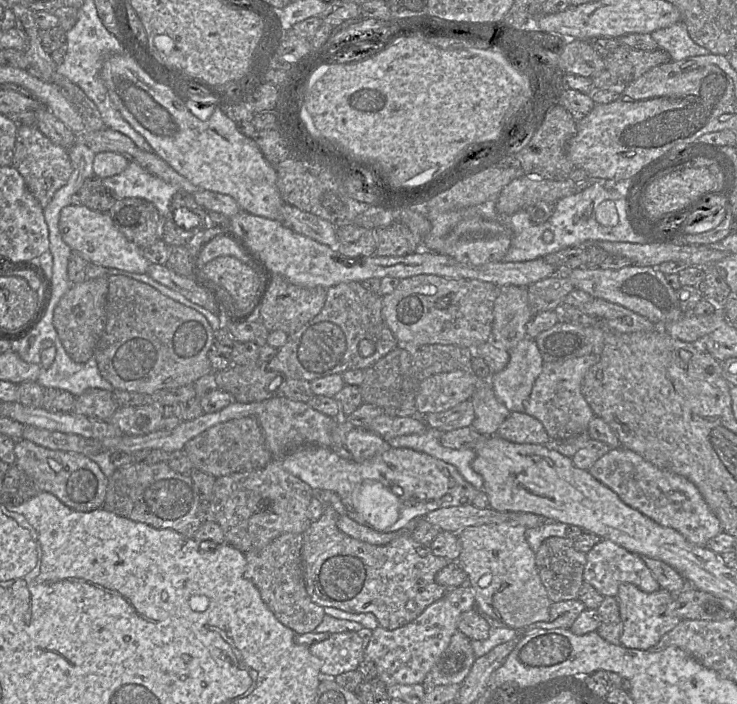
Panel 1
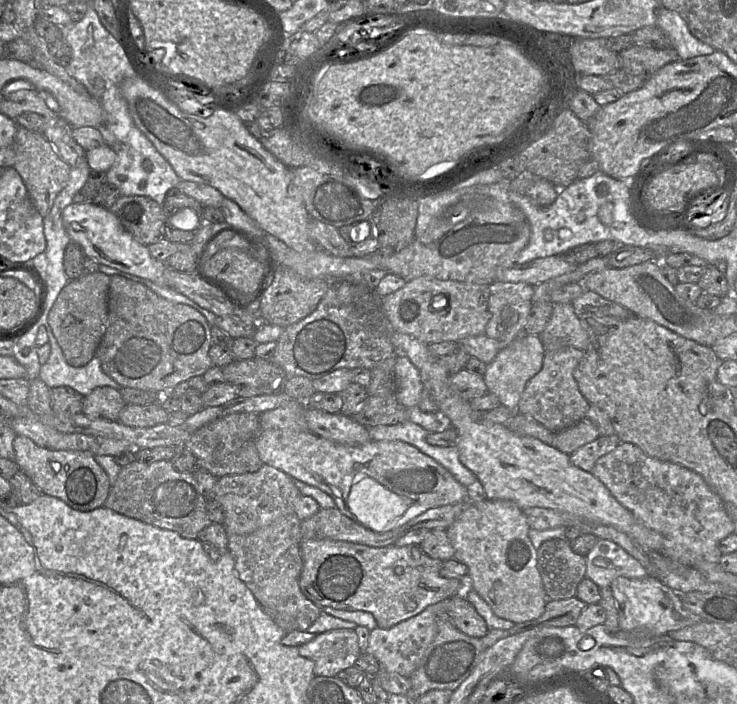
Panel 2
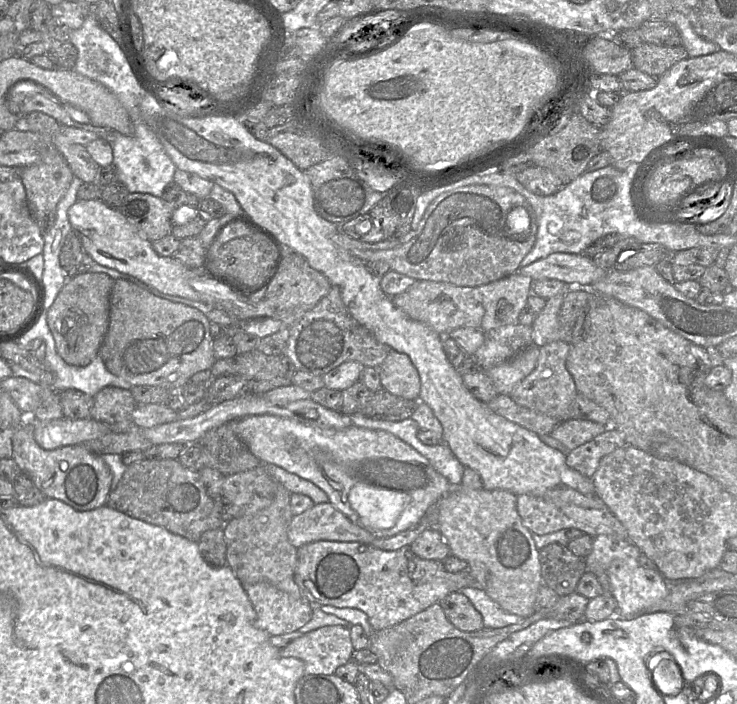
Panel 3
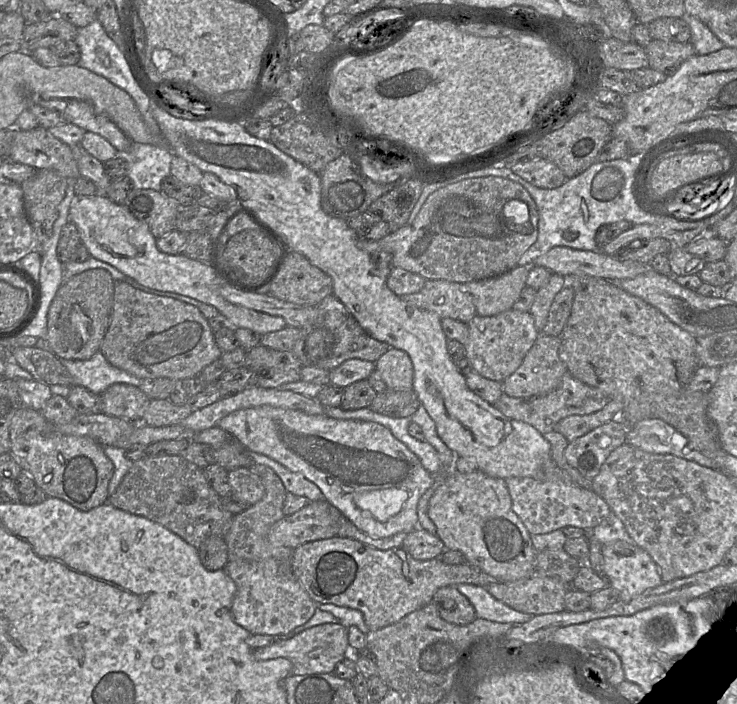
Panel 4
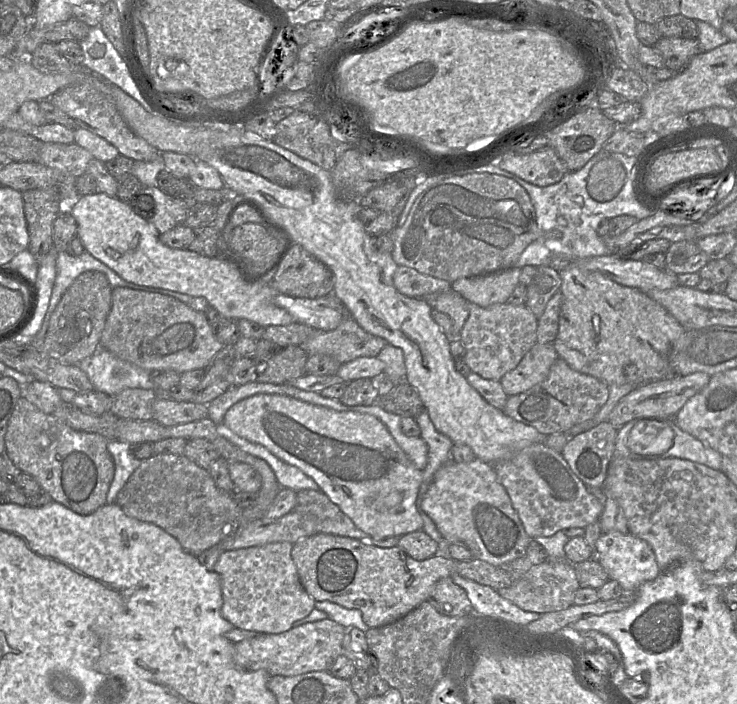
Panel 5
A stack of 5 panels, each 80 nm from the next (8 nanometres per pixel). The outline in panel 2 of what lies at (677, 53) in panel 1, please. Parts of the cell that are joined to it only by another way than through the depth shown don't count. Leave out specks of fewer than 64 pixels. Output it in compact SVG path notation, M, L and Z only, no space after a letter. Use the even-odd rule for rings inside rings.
M663 7L658 13L656 25L668 36L670 46L677 51L681 60L715 51L692 35L684 19L675 11Z

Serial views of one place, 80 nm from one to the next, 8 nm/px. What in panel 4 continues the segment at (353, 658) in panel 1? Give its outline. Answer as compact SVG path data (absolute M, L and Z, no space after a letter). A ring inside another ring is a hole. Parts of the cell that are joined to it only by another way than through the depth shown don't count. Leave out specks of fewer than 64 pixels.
M340 623L319 624L303 630L292 638L278 640L253 650L256 660L289 659L293 664L291 675L333 673L335 666L349 655L348 628Z

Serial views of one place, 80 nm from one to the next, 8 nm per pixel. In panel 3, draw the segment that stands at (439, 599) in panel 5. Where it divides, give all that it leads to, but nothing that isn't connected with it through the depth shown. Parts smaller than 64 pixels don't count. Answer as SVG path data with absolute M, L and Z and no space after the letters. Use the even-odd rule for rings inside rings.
M461 592L450 593L439 604L447 619L461 631L473 632L485 627L480 612Z

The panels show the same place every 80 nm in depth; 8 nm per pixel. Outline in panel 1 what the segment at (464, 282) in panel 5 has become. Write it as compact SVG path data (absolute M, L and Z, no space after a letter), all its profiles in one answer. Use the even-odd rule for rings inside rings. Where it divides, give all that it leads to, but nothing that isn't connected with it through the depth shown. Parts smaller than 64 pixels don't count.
M500 287L493 308L491 341L509 352L527 337L526 325L530 318L527 288Z

